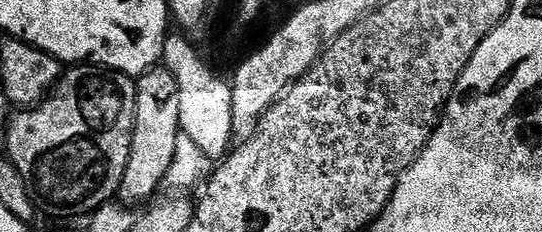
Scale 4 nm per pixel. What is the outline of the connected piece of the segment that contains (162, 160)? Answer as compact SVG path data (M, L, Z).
M156 64L138 75L135 84L135 123L133 144L129 152L129 164L125 164L125 176L119 185L118 201L123 204L145 202L155 194L167 180L167 173L177 152L177 140L181 129L180 101L177 80L162 64Z

